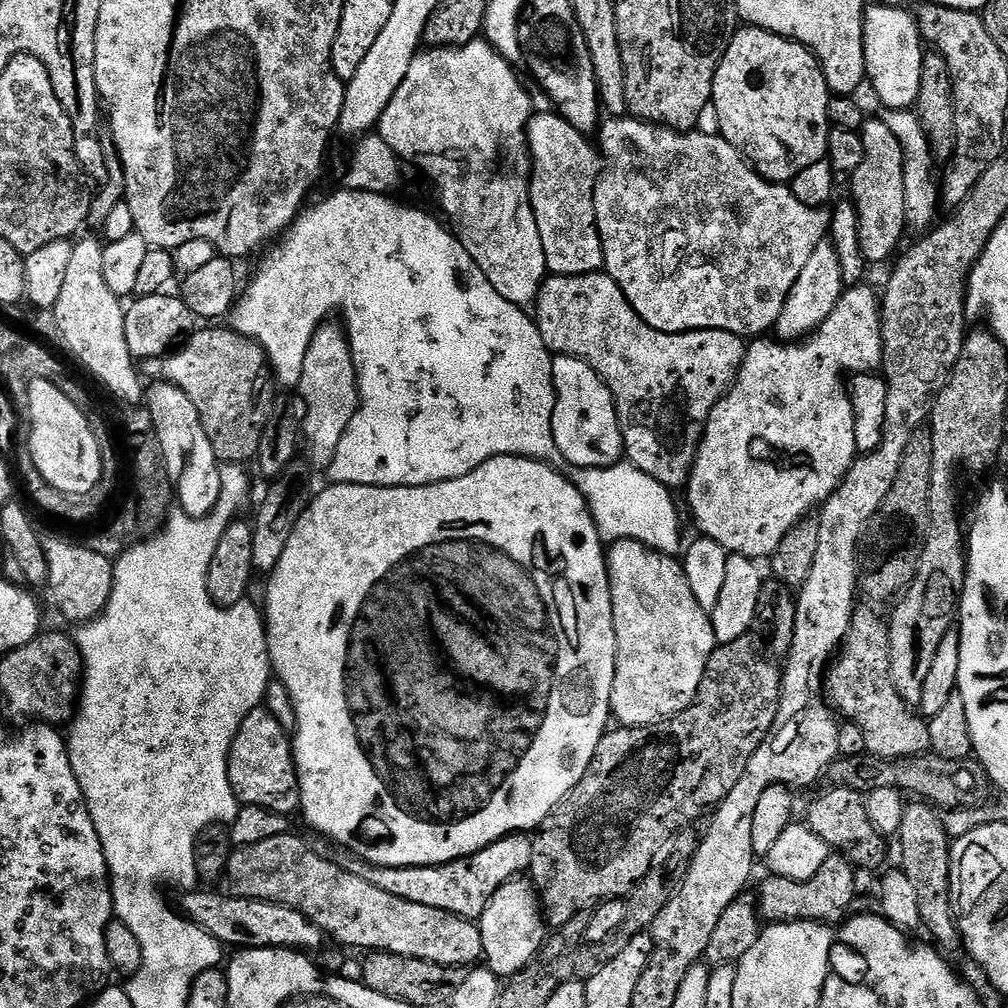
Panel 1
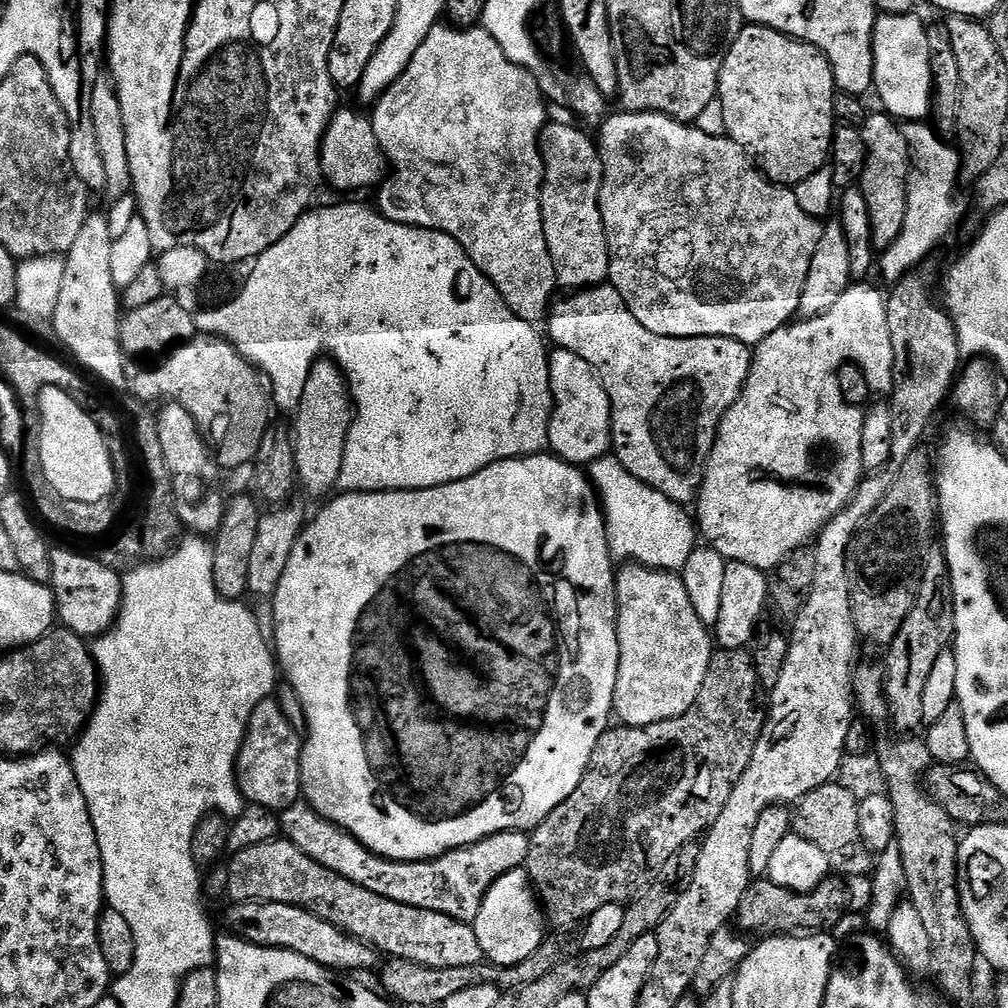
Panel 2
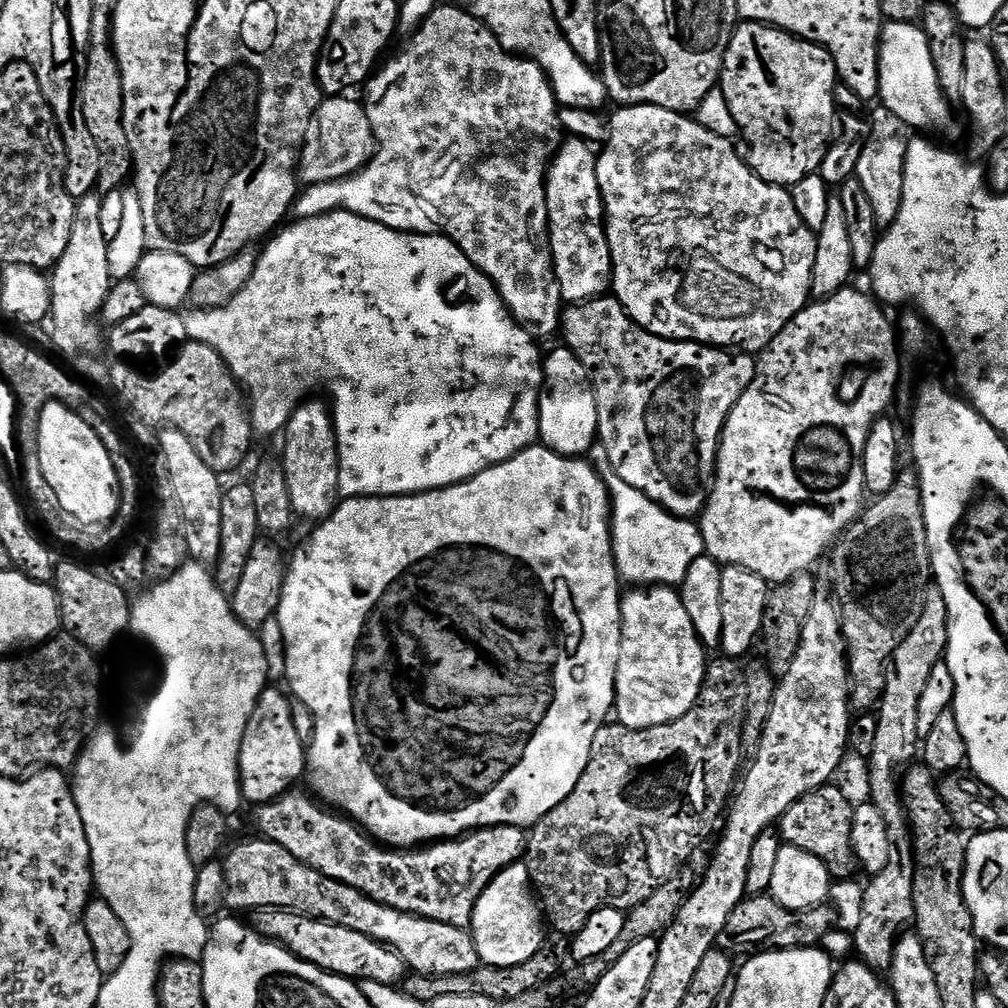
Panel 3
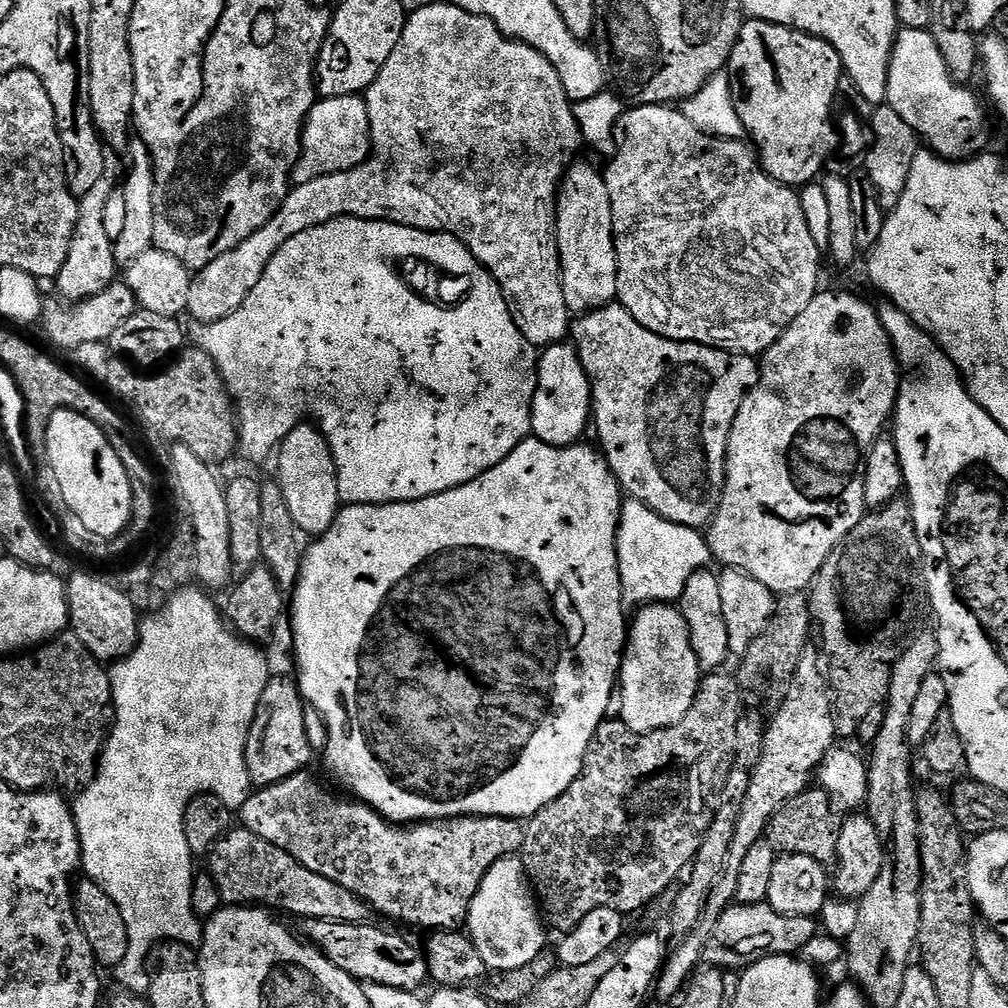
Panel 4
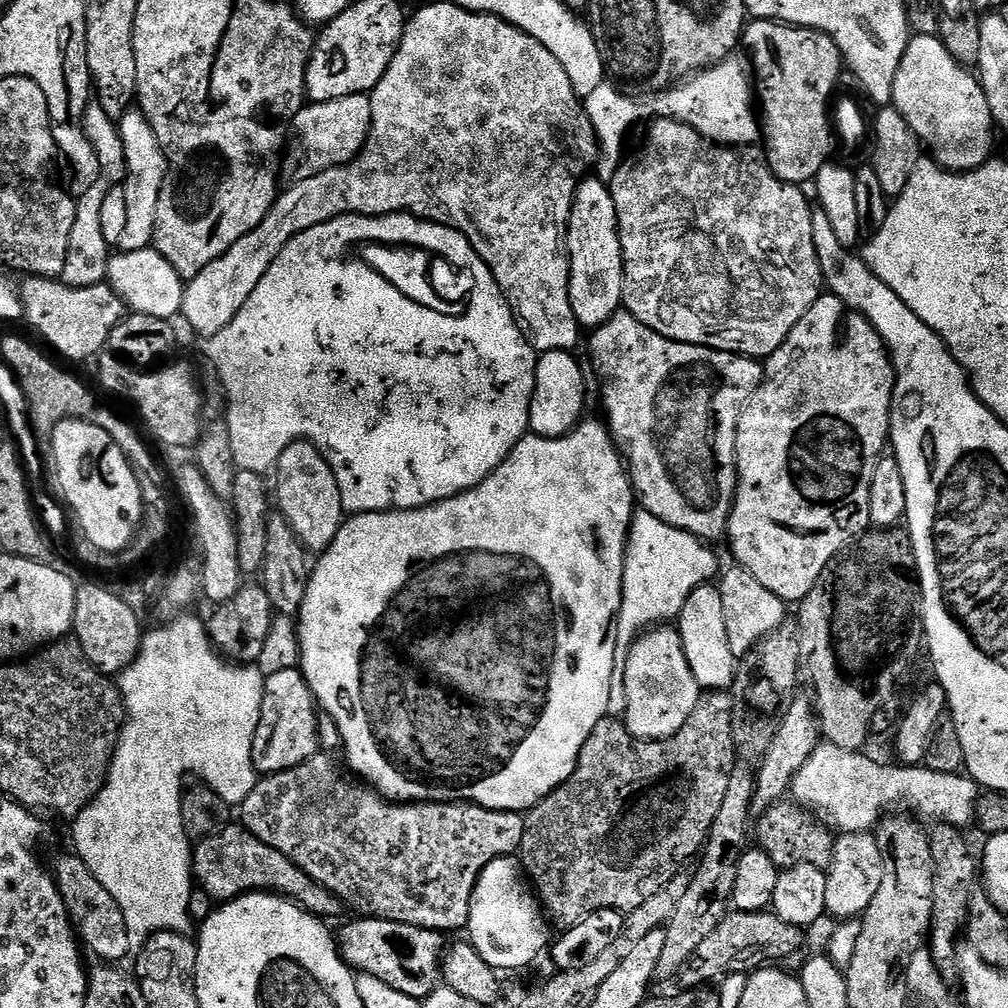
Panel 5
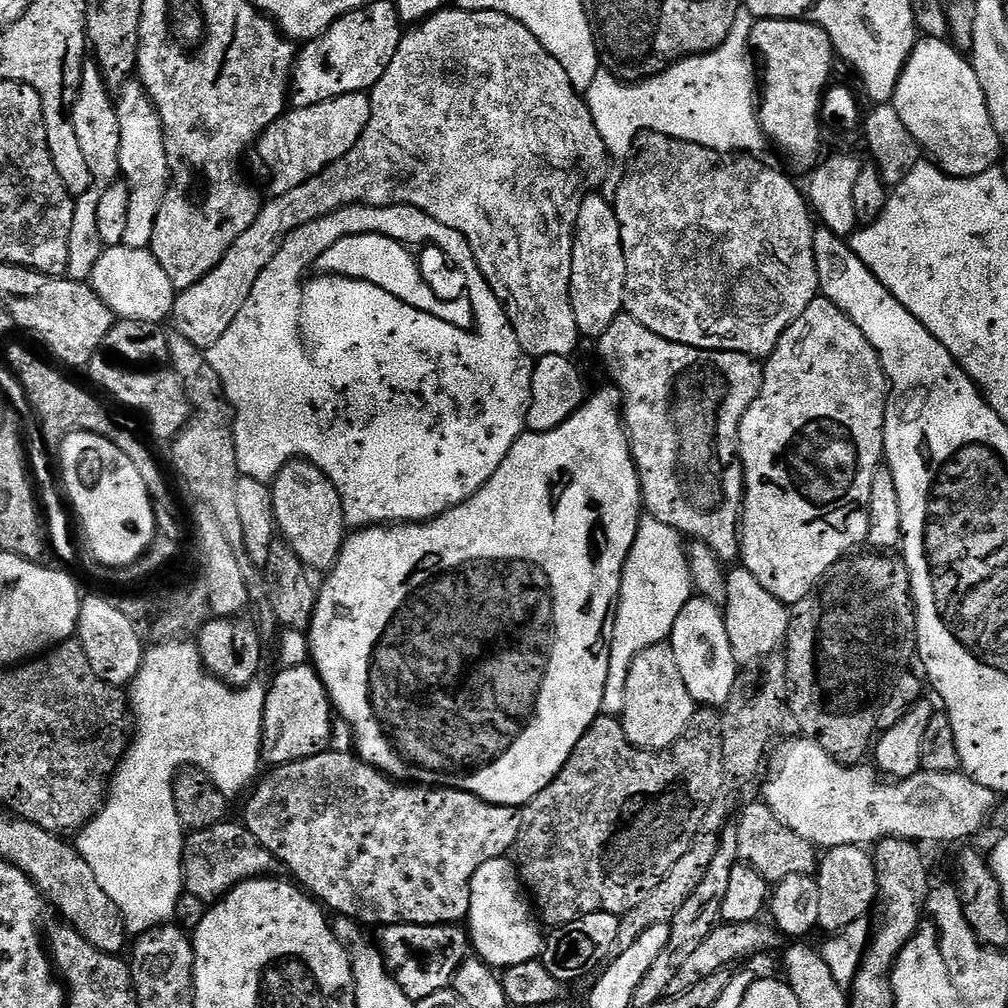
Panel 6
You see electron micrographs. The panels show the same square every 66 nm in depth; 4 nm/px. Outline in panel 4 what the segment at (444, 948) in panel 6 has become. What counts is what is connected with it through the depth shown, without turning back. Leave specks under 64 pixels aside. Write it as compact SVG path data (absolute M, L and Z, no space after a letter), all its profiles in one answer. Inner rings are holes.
M329 920L299 921L298 932L307 943L320 951L338 970L350 974L364 984L381 984L394 990L419 993L420 987L429 983L428 964L423 951L420 952L400 932L388 928L375 928L372 922L347 924Z

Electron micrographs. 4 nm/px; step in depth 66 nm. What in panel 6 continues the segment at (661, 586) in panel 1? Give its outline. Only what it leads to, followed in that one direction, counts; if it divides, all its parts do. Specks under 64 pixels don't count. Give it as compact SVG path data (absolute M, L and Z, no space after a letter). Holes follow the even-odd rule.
M667 643L650 646L634 658L626 678L626 706L622 723L626 738L635 748L669 748L684 736L697 710L698 705L690 690L686 690L686 682L682 682L678 658L674 658L674 650Z

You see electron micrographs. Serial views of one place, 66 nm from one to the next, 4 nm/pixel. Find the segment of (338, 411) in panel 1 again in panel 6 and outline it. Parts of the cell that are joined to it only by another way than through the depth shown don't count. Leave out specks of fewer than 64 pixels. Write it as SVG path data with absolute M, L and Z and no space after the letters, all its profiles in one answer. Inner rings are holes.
M292 460L271 481L279 535L310 570L331 569L346 539L342 498L330 478L308 460Z

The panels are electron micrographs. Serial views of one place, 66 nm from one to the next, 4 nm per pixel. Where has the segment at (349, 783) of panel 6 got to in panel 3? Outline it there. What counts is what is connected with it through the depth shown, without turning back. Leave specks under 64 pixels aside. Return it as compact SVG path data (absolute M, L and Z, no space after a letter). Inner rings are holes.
M300 791L287 792L285 796L271 800L268 804L261 804L255 809L256 824L264 831L261 832L263 839L272 840L290 850L290 854L294 854L298 862L326 874L326 878L346 882L346 886L354 886L354 890L362 890L362 894L386 906L394 906L394 910L412 912L415 916L446 922L450 926L471 929L474 906L486 886L490 886L490 882L499 872L517 863L526 852L525 829L509 824L477 828L463 836L433 842L427 846L417 846L411 850L385 846L369 836L355 820L339 811L321 806L307 791Z

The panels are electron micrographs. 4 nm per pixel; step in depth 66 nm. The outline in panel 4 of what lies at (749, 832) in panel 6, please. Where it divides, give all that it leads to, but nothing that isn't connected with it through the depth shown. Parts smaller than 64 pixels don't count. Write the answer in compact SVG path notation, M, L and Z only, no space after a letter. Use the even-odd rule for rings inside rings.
M819 786L809 787L776 811L776 817L768 824L766 839L777 853L786 856L809 856L818 863L828 866L835 861L838 850L838 834L841 821L836 820L832 809L833 797Z

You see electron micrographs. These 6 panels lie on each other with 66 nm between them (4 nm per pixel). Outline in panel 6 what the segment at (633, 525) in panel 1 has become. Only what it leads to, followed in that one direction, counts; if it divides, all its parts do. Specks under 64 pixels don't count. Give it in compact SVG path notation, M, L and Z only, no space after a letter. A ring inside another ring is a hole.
M651 518L641 519L634 546L630 546L630 554L622 570L620 600L616 603L614 634L610 642L610 674L606 674L606 694L602 694L603 715L619 717L623 713L626 706L626 678L634 658L638 658L642 650L665 643L671 637L674 622L678 622L678 614L682 614L682 606L686 606L686 602L692 599L693 595L692 571L688 565L685 537L666 526L666 522L658 522Z

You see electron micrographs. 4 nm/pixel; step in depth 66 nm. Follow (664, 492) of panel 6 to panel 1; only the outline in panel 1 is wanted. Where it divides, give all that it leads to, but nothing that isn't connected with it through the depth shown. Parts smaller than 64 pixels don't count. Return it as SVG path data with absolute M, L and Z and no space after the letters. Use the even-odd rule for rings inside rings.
M604 270L582 276L549 275L536 296L534 319L549 352L586 361L604 380L616 404L627 463L642 470L642 474L650 474L662 486L683 489L696 461L700 439L704 437L704 423L744 365L745 337L726 330L654 330L632 309L626 294L622 294L614 278Z

